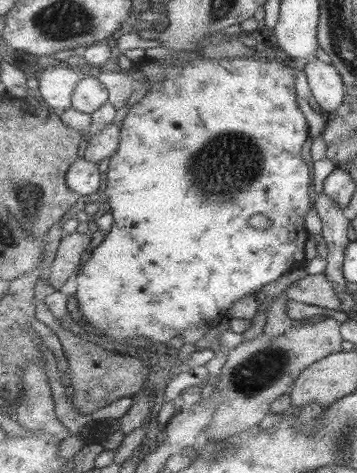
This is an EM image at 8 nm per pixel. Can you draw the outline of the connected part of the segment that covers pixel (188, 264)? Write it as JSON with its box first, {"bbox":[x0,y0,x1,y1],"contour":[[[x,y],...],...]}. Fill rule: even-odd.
{"bbox":[76,58,313,353],"contour":[[[145,58],[145,59],[143,59],[143,60],[142,60],[142,61],[141,61],[141,63],[140,63],[140,64],[139,64],[139,65],[137,65],[137,66],[136,66],[136,69],[135,69],[135,72],[136,72],[136,74],[137,74],[137,76],[138,76],[138,77],[139,77],[139,78],[140,78],[140,81],[142,81],[142,82],[145,82],[145,81],[146,81],[146,80],[147,80],[147,81],[148,81],[148,82],[149,82],[149,84],[152,84],[152,85],[153,85],[153,89],[151,89],[151,91],[149,91],[149,93],[147,93],[147,95],[145,95],[145,96],[144,96],[144,97],[143,97],[143,98],[142,98],[142,99],[141,99],[141,100],[140,100],[140,101],[139,101],[139,102],[138,102],[138,103],[137,103],[137,104],[135,104],[135,105],[133,105],[133,107],[132,107],[132,108],[131,108],[131,109],[130,109],[130,111],[129,111],[129,113],[128,113],[128,114],[127,114],[127,115],[126,115],[126,117],[125,117],[125,119],[124,119],[124,120],[123,120],[123,125],[122,125],[122,126],[121,126],[121,150],[119,150],[119,151],[117,151],[117,156],[111,156],[111,158],[110,158],[110,160],[109,160],[109,164],[108,164],[108,172],[107,172],[107,189],[106,189],[106,190],[105,190],[105,193],[106,193],[106,195],[107,195],[107,197],[108,197],[108,198],[107,198],[107,201],[108,201],[108,204],[109,204],[109,206],[110,206],[110,211],[112,211],[112,214],[113,214],[113,219],[114,219],[114,220],[115,220],[115,221],[114,221],[114,224],[113,224],[113,227],[112,227],[112,230],[111,230],[111,232],[110,232],[110,233],[109,233],[109,234],[108,234],[108,236],[107,236],[107,237],[106,237],[106,239],[105,239],[105,240],[104,240],[104,241],[103,241],[103,242],[102,242],[102,243],[101,243],[101,244],[100,244],[100,245],[99,245],[99,246],[98,246],[98,248],[97,248],[97,249],[96,249],[96,250],[95,250],[95,251],[94,251],[94,252],[93,252],[93,253],[92,253],[92,258],[91,258],[91,259],[90,259],[90,260],[89,260],[89,261],[88,261],[88,262],[87,262],[87,263],[86,263],[86,264],[85,264],[85,265],[84,265],[84,266],[83,266],[83,268],[81,268],[81,272],[80,272],[80,273],[79,273],[79,275],[78,275],[78,277],[77,277],[77,280],[78,280],[78,283],[79,283],[79,286],[78,286],[78,291],[77,291],[77,293],[76,293],[76,294],[77,294],[77,296],[78,296],[78,300],[79,300],[79,311],[81,311],[81,313],[82,313],[82,316],[83,316],[83,318],[82,318],[82,320],[80,320],[80,321],[79,321],[79,322],[78,322],[78,325],[79,325],[79,324],[81,324],[81,325],[80,325],[80,328],[82,328],[82,330],[84,330],[84,332],[86,332],[86,334],[92,334],[92,333],[94,333],[94,334],[99,334],[99,335],[100,335],[100,334],[101,334],[101,337],[102,337],[102,338],[106,338],[106,340],[110,340],[110,339],[108,339],[108,337],[111,337],[111,338],[114,338],[114,339],[115,339],[115,343],[114,343],[114,344],[122,344],[122,346],[128,346],[128,347],[130,347],[130,346],[132,346],[132,347],[131,347],[131,348],[132,348],[132,352],[133,352],[133,353],[137,353],[137,349],[140,349],[140,352],[143,352],[143,351],[141,351],[141,349],[142,349],[142,348],[145,348],[145,346],[151,346],[151,345],[152,345],[152,344],[153,344],[153,343],[154,343],[154,342],[165,342],[165,343],[166,343],[166,344],[168,344],[168,345],[169,345],[169,344],[170,344],[170,340],[173,340],[173,338],[177,338],[177,336],[179,336],[179,337],[183,337],[183,333],[185,333],[185,330],[187,330],[187,329],[189,329],[189,328],[191,328],[191,327],[193,327],[193,325],[195,325],[195,324],[199,324],[199,323],[207,323],[207,322],[211,322],[211,323],[213,323],[213,324],[215,324],[215,325],[217,325],[217,324],[218,324],[218,322],[219,322],[219,321],[220,321],[220,320],[223,320],[223,318],[230,318],[230,317],[229,317],[229,311],[231,311],[231,310],[233,310],[233,307],[234,307],[234,306],[235,306],[235,303],[239,303],[239,302],[241,302],[241,300],[243,300],[243,299],[246,299],[246,298],[247,298],[247,297],[251,297],[251,296],[257,296],[257,294],[259,294],[259,292],[261,292],[261,290],[263,290],[263,288],[265,288],[265,286],[267,286],[267,284],[271,284],[271,282],[275,282],[275,281],[276,281],[276,280],[279,280],[279,278],[281,278],[281,276],[287,276],[287,275],[288,275],[288,273],[290,273],[290,272],[294,272],[294,271],[296,271],[296,270],[297,270],[297,269],[298,269],[298,268],[300,268],[300,267],[301,267],[301,266],[303,266],[303,264],[304,264],[304,263],[303,263],[303,262],[306,262],[306,260],[308,260],[308,252],[307,252],[307,248],[308,248],[308,243],[309,243],[309,242],[310,242],[310,238],[311,238],[311,234],[310,234],[310,233],[309,233],[309,232],[308,232],[308,230],[307,230],[307,214],[309,214],[309,210],[311,210],[311,208],[313,208],[313,198],[311,198],[311,168],[309,168],[309,164],[307,164],[307,162],[305,162],[305,156],[303,156],[303,148],[305,148],[305,144],[307,144],[307,140],[309,140],[309,138],[311,138],[311,137],[312,137],[312,136],[311,136],[311,130],[310,130],[310,125],[309,125],[309,122],[308,122],[308,119],[307,119],[307,116],[306,116],[306,115],[305,115],[305,112],[303,112],[303,111],[302,111],[302,110],[301,110],[301,105],[299,105],[299,97],[297,97],[297,86],[295,86],[295,84],[297,84],[297,74],[295,74],[295,68],[294,68],[294,67],[292,67],[292,64],[291,64],[291,62],[290,62],[290,61],[282,61],[282,60],[276,60],[276,61],[273,61],[273,62],[272,62],[272,63],[271,63],[271,64],[267,64],[267,60],[265,60],[265,59],[263,59],[263,58],[258,58],[258,59],[257,59],[257,60],[253,60],[253,58],[241,58],[241,60],[221,60],[221,62],[215,62],[215,60],[211,60],[211,59],[209,59],[209,58],[206,58],[206,59],[203,59],[203,60],[201,60],[201,61],[195,61],[195,62],[193,62],[193,64],[189,64],[189,62],[187,62],[187,63],[180,63],[180,62],[179,62],[179,63],[174,63],[174,66],[172,66],[172,65],[171,65],[171,63],[173,63],[173,62],[169,62],[169,61],[168,61],[168,63],[167,63],[167,65],[163,65],[163,67],[160,67],[160,66],[158,66],[158,65],[159,65],[159,64],[161,64],[161,62],[156,62],[156,61],[151,61],[151,60],[149,60],[149,59],[148,59],[148,58]],[[191,68],[193,68],[193,70],[195,70],[195,74],[197,74],[197,72],[199,72],[199,70],[201,70],[201,72],[199,72],[199,74],[197,74],[197,78],[195,78],[195,80],[193,80],[193,82],[191,82],[191,76],[187,76],[187,70],[191,70]],[[258,214],[264,214],[264,215],[265,215],[265,216],[267,216],[267,217],[269,217],[269,218],[270,218],[270,219],[271,219],[271,220],[273,220],[273,227],[271,227],[271,229],[267,229],[267,230],[265,230],[265,229],[257,229],[257,228],[253,228],[253,226],[252,226],[252,224],[251,224],[251,219],[252,219],[252,218],[253,218],[253,217],[255,217],[255,216],[257,216],[257,215],[258,215]]]}

